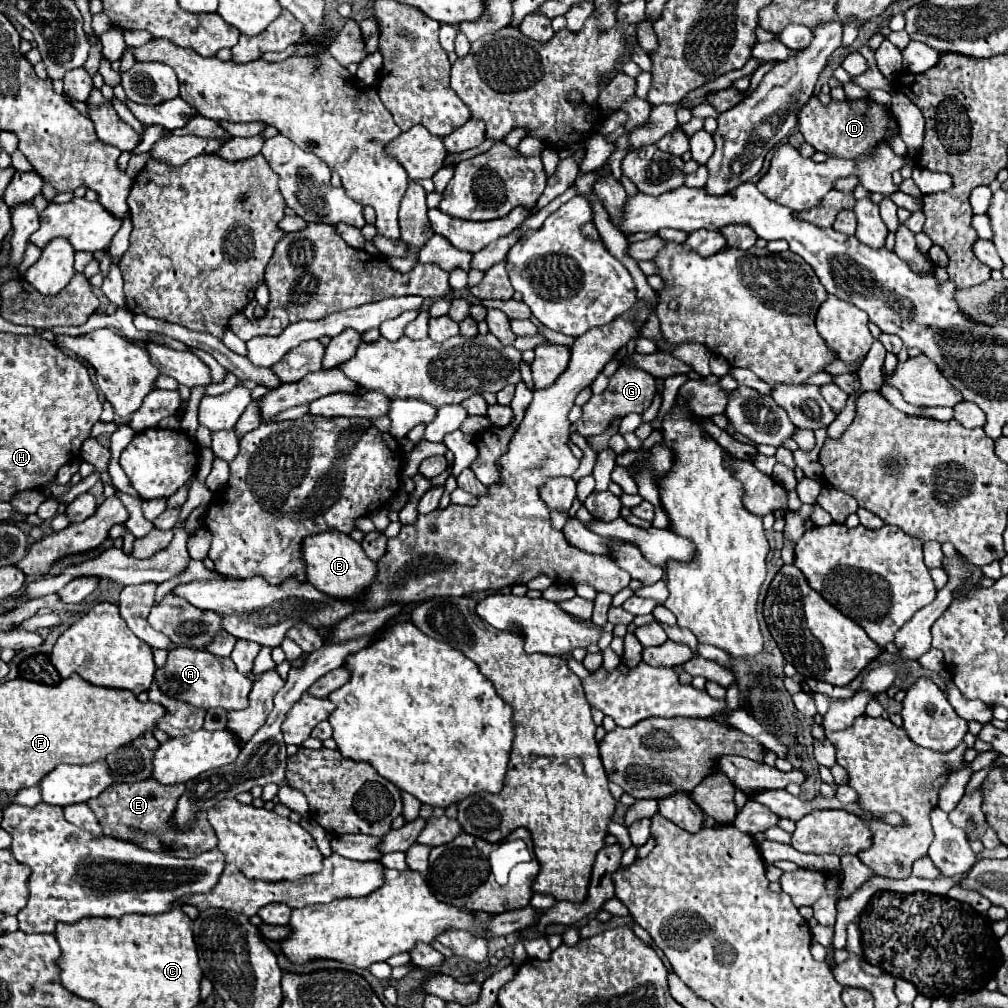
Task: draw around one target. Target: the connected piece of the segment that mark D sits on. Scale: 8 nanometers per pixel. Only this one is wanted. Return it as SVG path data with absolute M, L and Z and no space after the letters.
M812 96L798 112L798 130L818 152L828 152L836 158L856 158L858 154L870 152L876 144L886 142L888 132L898 132L898 126L892 114L872 100L832 100L828 106L822 106L820 100Z

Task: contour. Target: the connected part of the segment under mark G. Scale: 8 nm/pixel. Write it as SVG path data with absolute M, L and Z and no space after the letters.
M620 366L614 372L614 376L610 376L608 388L600 396L592 396L584 404L584 414L576 424L570 426L570 432L580 432L584 438L594 436L594 434L602 434L608 428L608 424L612 422L612 418L626 416L630 412L644 412L652 404L654 392L656 392L656 378L654 376L650 376L644 370L638 370L634 366Z

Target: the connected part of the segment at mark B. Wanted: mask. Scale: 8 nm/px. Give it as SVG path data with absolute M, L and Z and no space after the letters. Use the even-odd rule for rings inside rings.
M326 530L306 536L302 540L300 554L306 564L308 582L328 596L354 598L374 580L376 574L376 564L364 554L362 546L356 540L352 540L348 534L342 534L338 530Z

